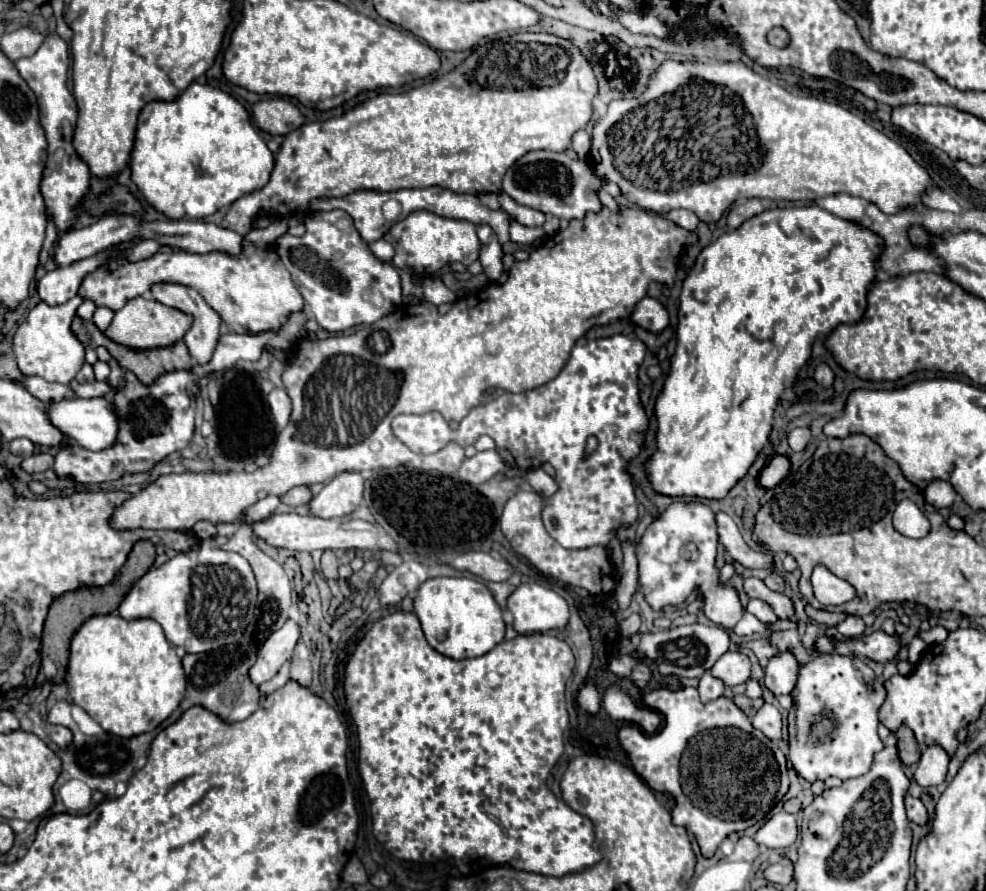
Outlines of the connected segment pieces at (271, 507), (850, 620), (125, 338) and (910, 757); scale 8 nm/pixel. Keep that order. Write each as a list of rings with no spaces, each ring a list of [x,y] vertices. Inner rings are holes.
[[[264,497],[264,499],[260,499],[256,505],[246,509],[246,513],[244,513],[246,523],[256,523],[256,521],[266,519],[272,511],[276,511],[278,503],[280,503],[278,497]]]
[[[848,615],[842,623],[836,625],[836,631],[842,633],[844,637],[860,637],[864,629],[866,629],[864,621],[860,617],[852,617],[852,615]]]
[[[138,295],[134,299],[128,299],[126,305],[116,311],[106,333],[108,337],[112,337],[112,341],[132,345],[132,349],[152,349],[152,345],[172,345],[172,341],[180,341],[190,329],[192,321],[194,317],[188,313],[182,313],[174,307],[166,307],[156,299],[146,299]]]
[[[902,725],[902,727],[898,727],[896,735],[898,735],[898,753],[900,753],[902,763],[914,765],[920,759],[922,749],[920,749],[920,745],[918,745],[912,729],[908,729],[906,725]]]

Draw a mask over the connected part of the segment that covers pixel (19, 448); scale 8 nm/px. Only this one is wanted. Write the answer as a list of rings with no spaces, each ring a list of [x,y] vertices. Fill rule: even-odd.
[[[12,439],[8,445],[12,455],[20,455],[20,457],[30,457],[34,453],[34,443],[28,439]]]

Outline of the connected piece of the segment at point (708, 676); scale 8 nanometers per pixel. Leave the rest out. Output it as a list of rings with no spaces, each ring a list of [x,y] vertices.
[[[706,671],[702,677],[700,677],[700,685],[698,685],[698,691],[700,691],[700,699],[704,703],[712,701],[712,699],[718,699],[724,695],[724,683],[714,677],[710,671]]]

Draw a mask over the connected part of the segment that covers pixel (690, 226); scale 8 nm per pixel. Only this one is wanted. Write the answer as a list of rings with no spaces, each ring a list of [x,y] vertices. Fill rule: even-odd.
[[[674,209],[672,213],[666,215],[672,223],[676,223],[678,227],[686,229],[686,231],[694,231],[696,225],[698,225],[698,217],[692,213],[692,211],[686,211],[686,209]]]

